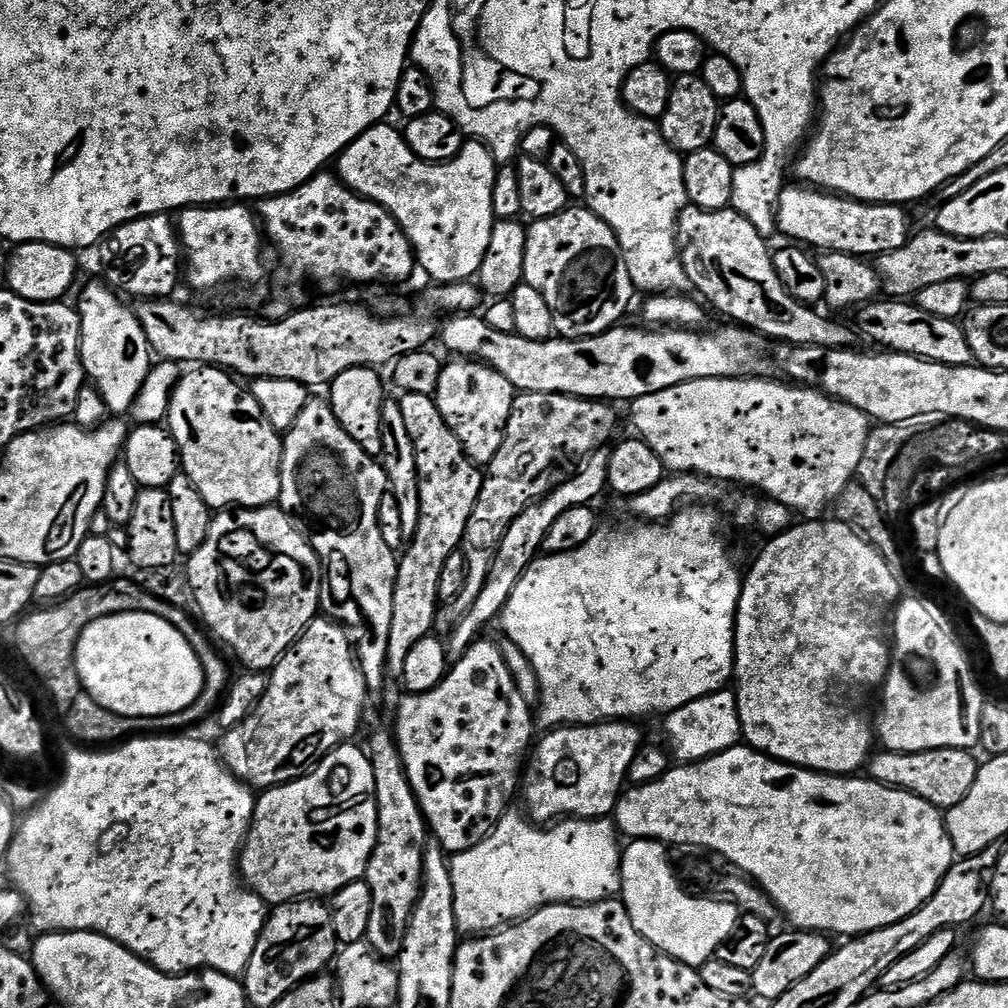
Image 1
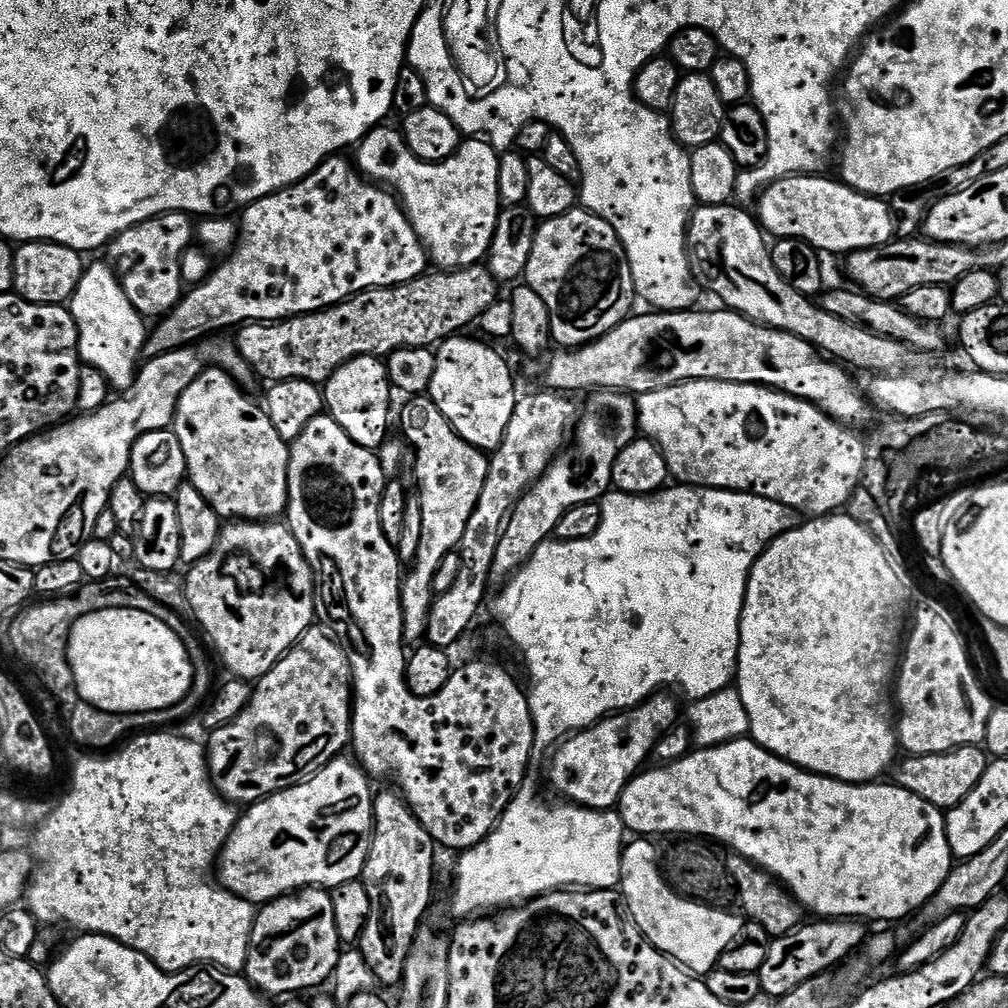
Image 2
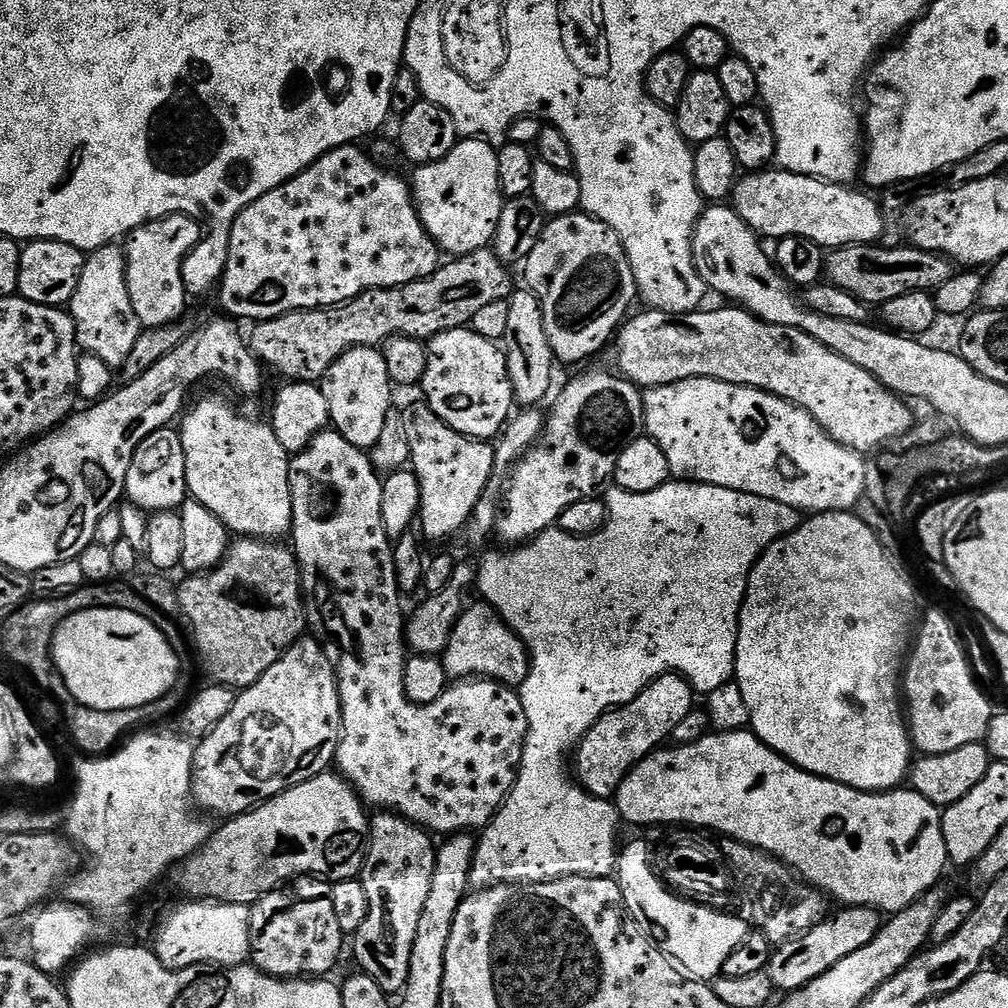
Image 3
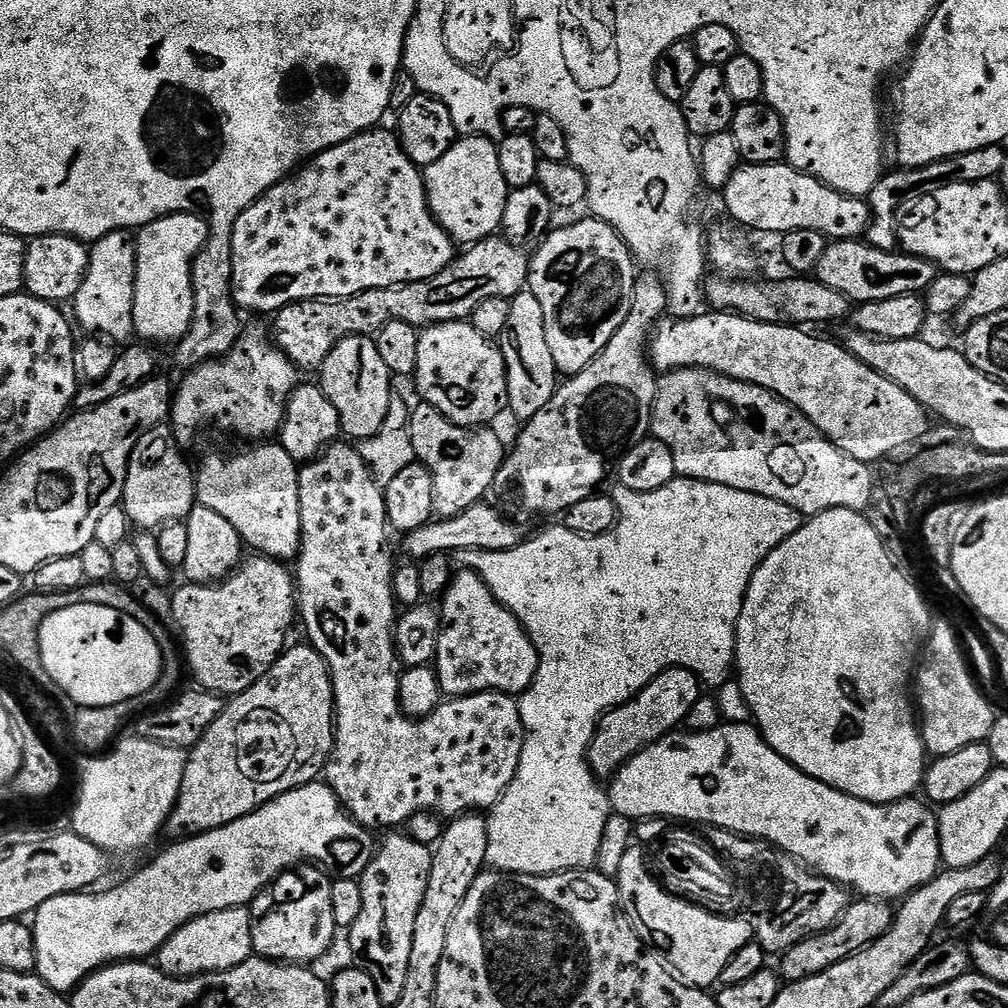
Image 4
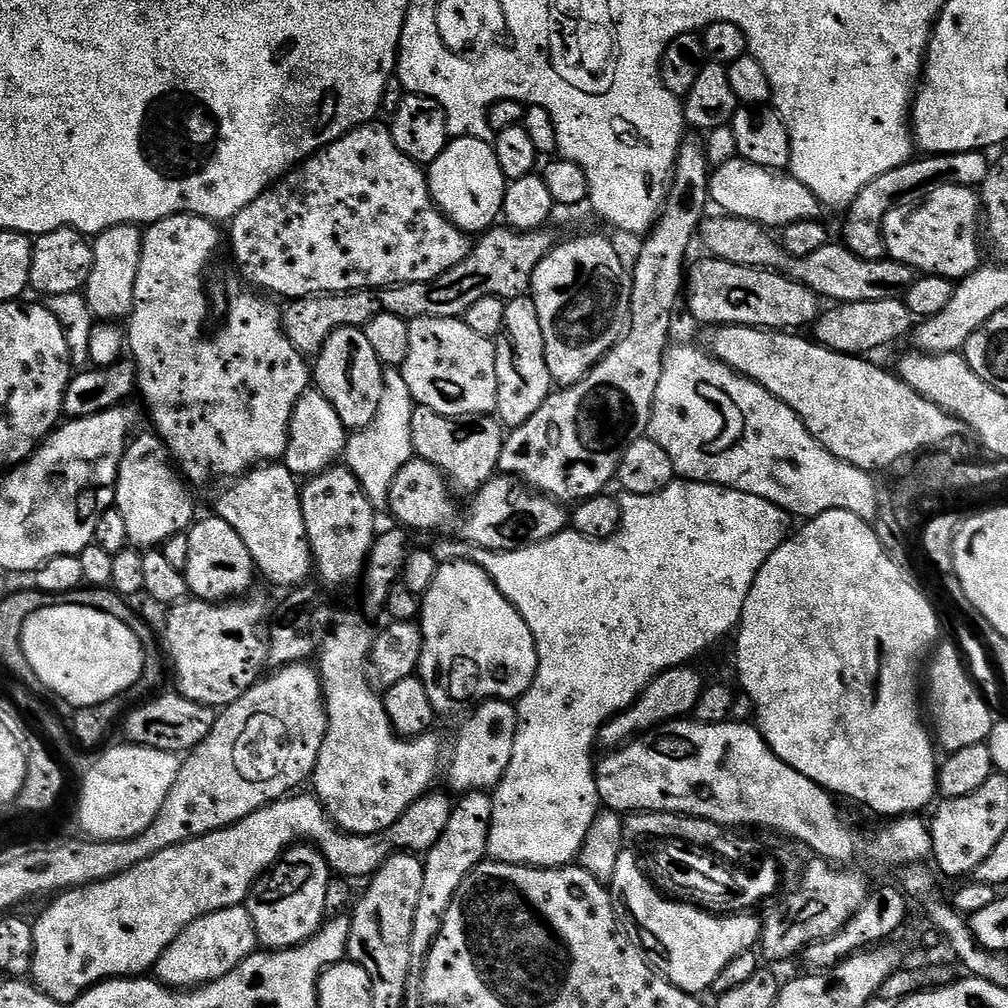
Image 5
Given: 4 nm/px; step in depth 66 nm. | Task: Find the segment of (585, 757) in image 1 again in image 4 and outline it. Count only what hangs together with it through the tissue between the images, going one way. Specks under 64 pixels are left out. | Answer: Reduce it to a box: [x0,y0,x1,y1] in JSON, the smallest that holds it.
[588,668,702,778]

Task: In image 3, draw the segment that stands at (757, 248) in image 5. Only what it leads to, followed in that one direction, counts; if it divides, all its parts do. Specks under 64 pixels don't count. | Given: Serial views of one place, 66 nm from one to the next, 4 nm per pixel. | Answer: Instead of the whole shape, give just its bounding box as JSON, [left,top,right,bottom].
[826,244,954,306]

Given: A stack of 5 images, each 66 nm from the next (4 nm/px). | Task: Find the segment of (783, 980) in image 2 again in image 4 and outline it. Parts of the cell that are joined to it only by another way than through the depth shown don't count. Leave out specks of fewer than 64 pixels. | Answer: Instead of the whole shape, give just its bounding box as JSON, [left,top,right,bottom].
[778,898,894,981]

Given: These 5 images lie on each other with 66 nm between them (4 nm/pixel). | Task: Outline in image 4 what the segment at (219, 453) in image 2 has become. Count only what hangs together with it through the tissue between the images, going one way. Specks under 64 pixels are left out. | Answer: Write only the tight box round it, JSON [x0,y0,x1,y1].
[196,442,302,562]

